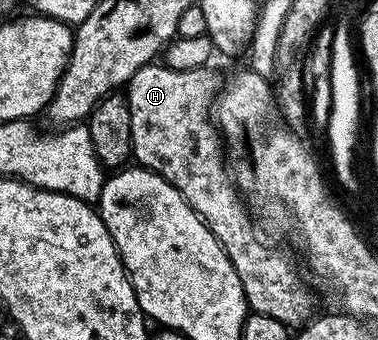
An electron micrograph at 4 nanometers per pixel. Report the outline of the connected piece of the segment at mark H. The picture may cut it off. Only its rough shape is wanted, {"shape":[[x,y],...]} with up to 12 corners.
{"shape":[[144,65],[132,155],[169,181],[238,271],[249,310],[308,293],[263,245],[212,114],[212,67]]}

